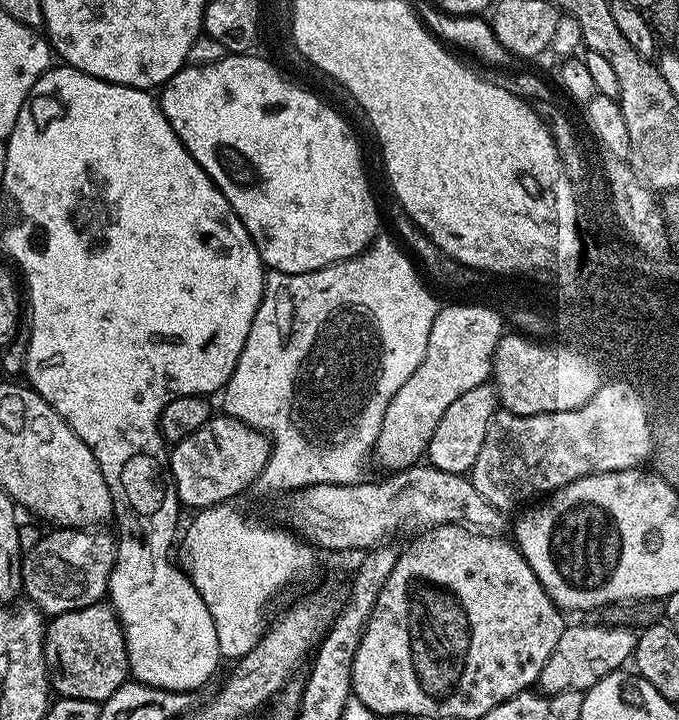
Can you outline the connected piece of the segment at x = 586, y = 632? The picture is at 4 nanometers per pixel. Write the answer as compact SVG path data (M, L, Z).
M573 623L565 627L562 638L558 638L558 646L550 658L546 658L546 666L542 666L542 674L538 681L541 693L555 694L574 691L581 694L596 685L606 674L619 672L624 664L633 659L636 651L637 633L627 626L609 626L599 624Z

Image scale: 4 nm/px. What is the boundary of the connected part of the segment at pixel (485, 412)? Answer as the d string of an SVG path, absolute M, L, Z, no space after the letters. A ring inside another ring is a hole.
M491 383L479 384L474 386L474 390L466 390L466 394L450 402L446 414L442 414L442 422L438 422L438 430L434 430L434 438L430 438L428 443L427 463L450 474L463 476L471 473L478 458L478 450L482 450L482 442L486 442L486 430L497 411L498 397Z

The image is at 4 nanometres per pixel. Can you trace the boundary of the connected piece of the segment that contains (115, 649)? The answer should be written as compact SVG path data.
M101 602L86 606L82 610L51 617L44 630L44 661L48 667L48 683L57 697L82 698L97 702L108 700L110 694L122 687L130 676L124 628L116 617L116 609L111 603Z

